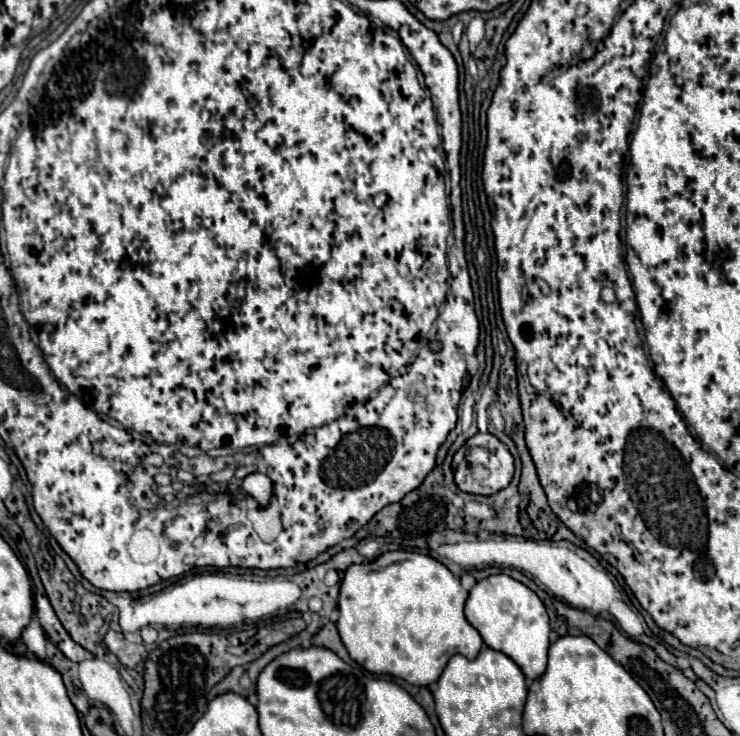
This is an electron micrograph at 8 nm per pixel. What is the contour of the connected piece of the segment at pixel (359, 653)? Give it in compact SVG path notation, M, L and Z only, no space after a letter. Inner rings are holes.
M392 550L380 554L372 562L352 564L340 586L338 612L340 618L336 622L340 638L350 654L360 666L364 666L372 674L390 674L402 678L410 684L428 686L438 680L446 662L454 654L462 654L466 658L476 658L482 648L482 636L478 630L464 618L464 602L468 592L462 588L460 578L456 578L442 562L434 560L428 554Z

